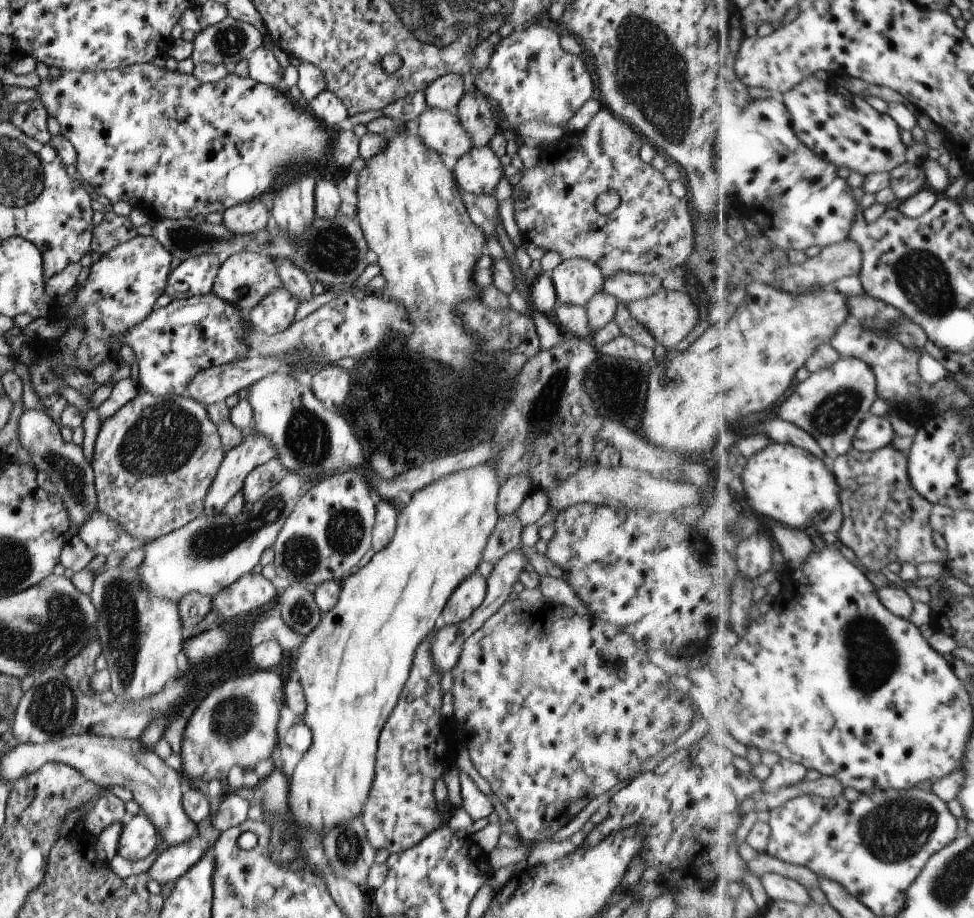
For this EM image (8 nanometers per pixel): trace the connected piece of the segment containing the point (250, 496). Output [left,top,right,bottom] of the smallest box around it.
[242,457,288,503]

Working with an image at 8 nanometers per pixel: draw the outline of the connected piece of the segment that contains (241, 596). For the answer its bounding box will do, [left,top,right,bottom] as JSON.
[211,572,276,622]

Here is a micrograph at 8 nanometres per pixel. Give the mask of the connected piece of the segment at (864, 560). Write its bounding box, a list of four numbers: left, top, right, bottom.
[832,445,949,572]

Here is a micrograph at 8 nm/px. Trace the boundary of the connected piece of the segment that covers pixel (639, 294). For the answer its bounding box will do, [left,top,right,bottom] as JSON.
[603,272,663,303]

